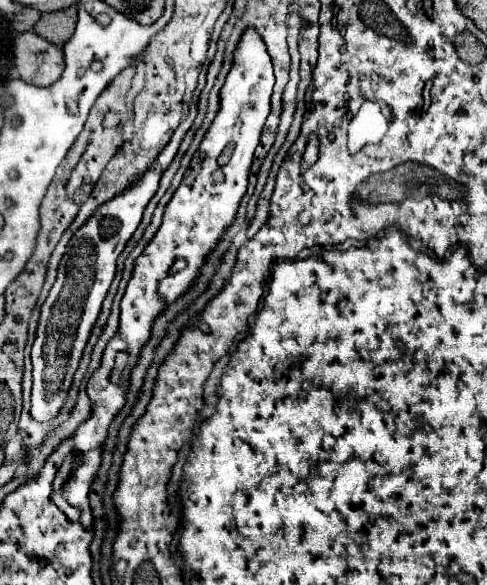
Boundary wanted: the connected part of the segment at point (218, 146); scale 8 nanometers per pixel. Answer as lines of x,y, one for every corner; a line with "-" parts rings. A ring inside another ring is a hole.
247,29
241,37
241,43
235,51
233,67
221,89
219,113
199,147
201,153
205,153
203,167
199,175
195,177
193,185
179,185
179,189
175,191
175,195
165,207
165,215
163,215
163,223
159,231
155,233
151,243
145,247
145,251
137,257
133,277
121,301
119,333
107,343
101,367
89,379
87,393
93,403
93,411
91,411
91,417
85,423
81,423
79,431
91,431
89,447
85,451
91,451
93,455
93,449
97,449
99,445
99,459
103,453
103,445
107,441
107,429
111,421
117,417
117,413
123,409
125,393
127,393
127,387
117,387
111,383
111,371
115,367
115,357
117,353
131,353
133,347
143,347
151,339
155,319
173,301
177,301
189,291
189,287
199,277
199,269
203,267
207,255
219,245
225,231
235,221
239,203
243,195
247,193
253,151
259,143
263,123
271,111
269,99
271,99
273,83
275,83
275,77
273,77
273,67
271,67
271,57
267,53
267,47
255,29
-
229,143
235,149
233,149
229,163
221,167
217,163
217,157
-
215,169
221,169
225,173
223,183
215,183
211,179
211,173
-
177,259
183,259
185,263
175,265

